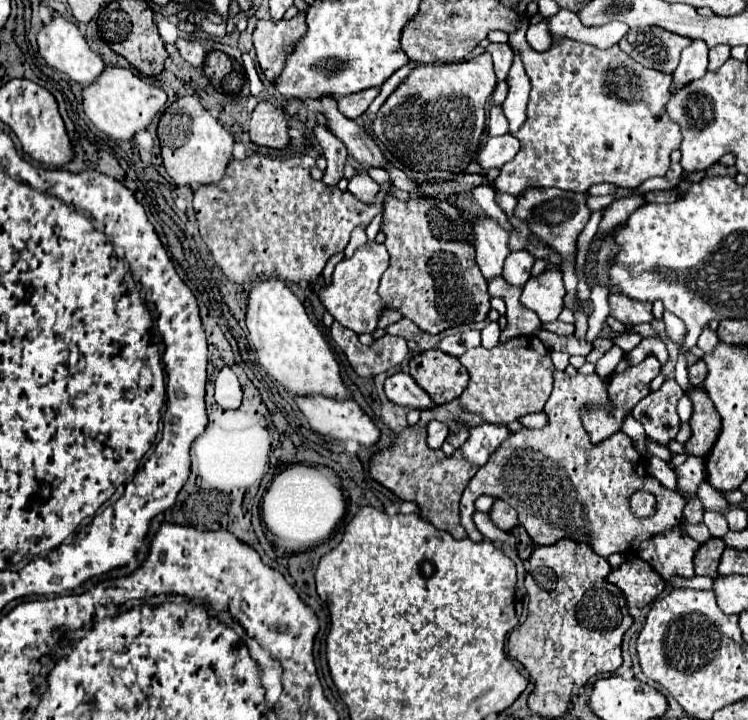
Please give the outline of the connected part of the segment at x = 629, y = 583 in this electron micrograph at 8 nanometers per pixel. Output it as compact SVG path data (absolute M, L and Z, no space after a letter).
M639 557L627 559L621 567L607 575L607 581L617 585L629 607L645 607L663 593L663 579Z

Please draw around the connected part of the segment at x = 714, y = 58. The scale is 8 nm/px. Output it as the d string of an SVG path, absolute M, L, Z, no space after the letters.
M721 45L721 47L715 47L713 51L709 51L709 71L717 71L727 59L729 59L729 51L731 51L731 47L725 47L725 45Z

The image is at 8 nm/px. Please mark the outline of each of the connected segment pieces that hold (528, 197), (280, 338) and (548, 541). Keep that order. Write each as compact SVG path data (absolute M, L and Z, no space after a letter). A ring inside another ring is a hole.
M533 189L531 193L525 193L523 197L517 199L515 207L515 217L523 219L529 223L529 229L547 245L551 245L555 251L559 251L565 257L565 269L563 269L563 281L567 295L563 297L563 303L567 309L573 311L575 315L575 335L585 337L587 333L587 315L579 307L577 299L577 275L573 271L573 253L575 253L575 239L583 231L585 223L589 221L589 207L587 207L587 197L585 193L575 193L575 191L563 191L563 189Z
M269 277L251 285L245 325L249 329L249 341L257 351L259 363L287 391L291 391L293 395L323 393L325 397L351 397L341 381L339 365L327 341L323 339L321 331L309 321L305 307L285 281Z
M565 371L553 373L553 393L545 403L545 413L549 417L549 423L543 429L519 429L511 433L499 449L491 455L491 459L477 471L477 475L469 481L467 489L463 491L461 499L461 521L467 529L467 535L471 541L482 541L484 536L473 523L475 513L475 501L481 495L489 495L495 499L503 499L505 503L513 505L513 509L519 513L519 523L525 527L529 537L537 545L555 545L561 539L571 539L579 543L591 545L591 549L601 555L609 557L613 553L633 553L639 549L639 545L647 539L653 539L655 535L661 535L675 525L683 523L683 507L685 499L677 495L675 491L665 489L655 477L647 473L645 457L633 447L631 439L625 433L615 433L609 437L609 441L603 441L599 445L591 445L587 431L583 429L579 409L583 405L609 405L609 399L605 395L605 385L599 375L581 375L569 377ZM637 491L647 491L655 495L657 499L657 511L651 517L635 517L629 507L629 499Z

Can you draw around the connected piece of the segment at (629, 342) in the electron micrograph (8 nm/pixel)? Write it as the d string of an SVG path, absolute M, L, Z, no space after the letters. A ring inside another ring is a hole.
M625 333L625 335L619 335L613 343L619 345L625 353L629 353L633 347L637 347L641 343L641 337L635 337L635 333Z

